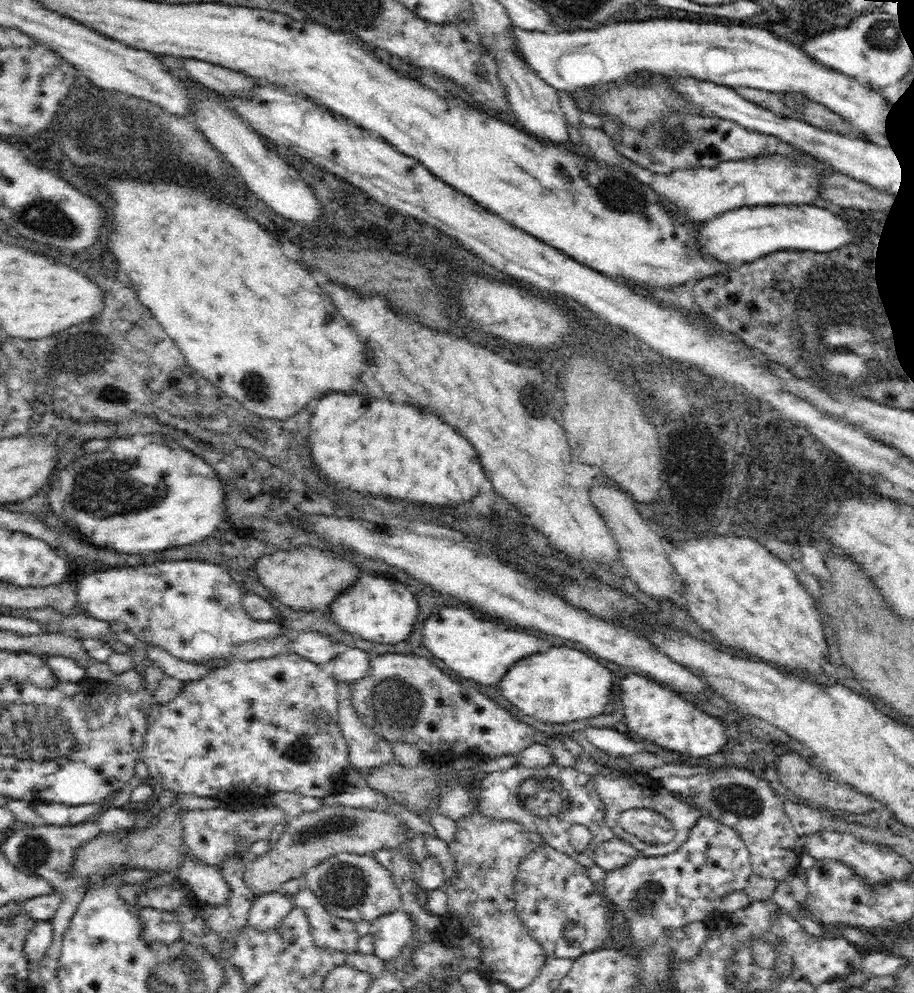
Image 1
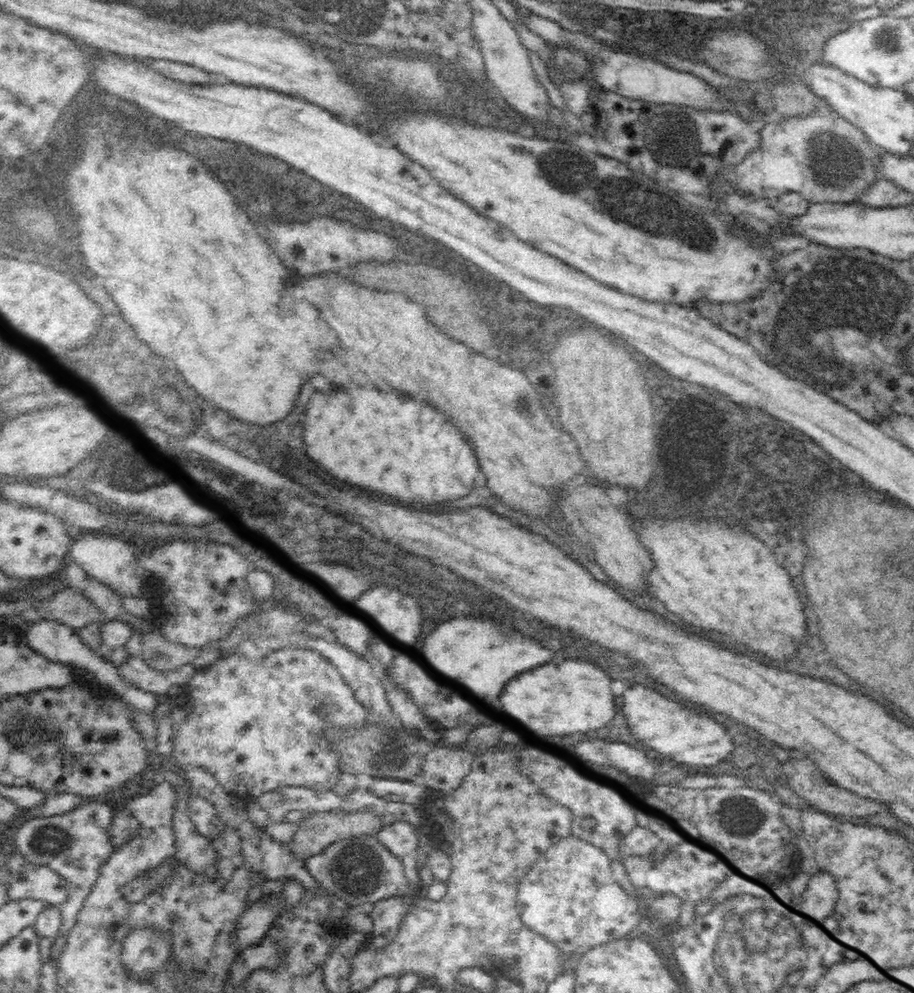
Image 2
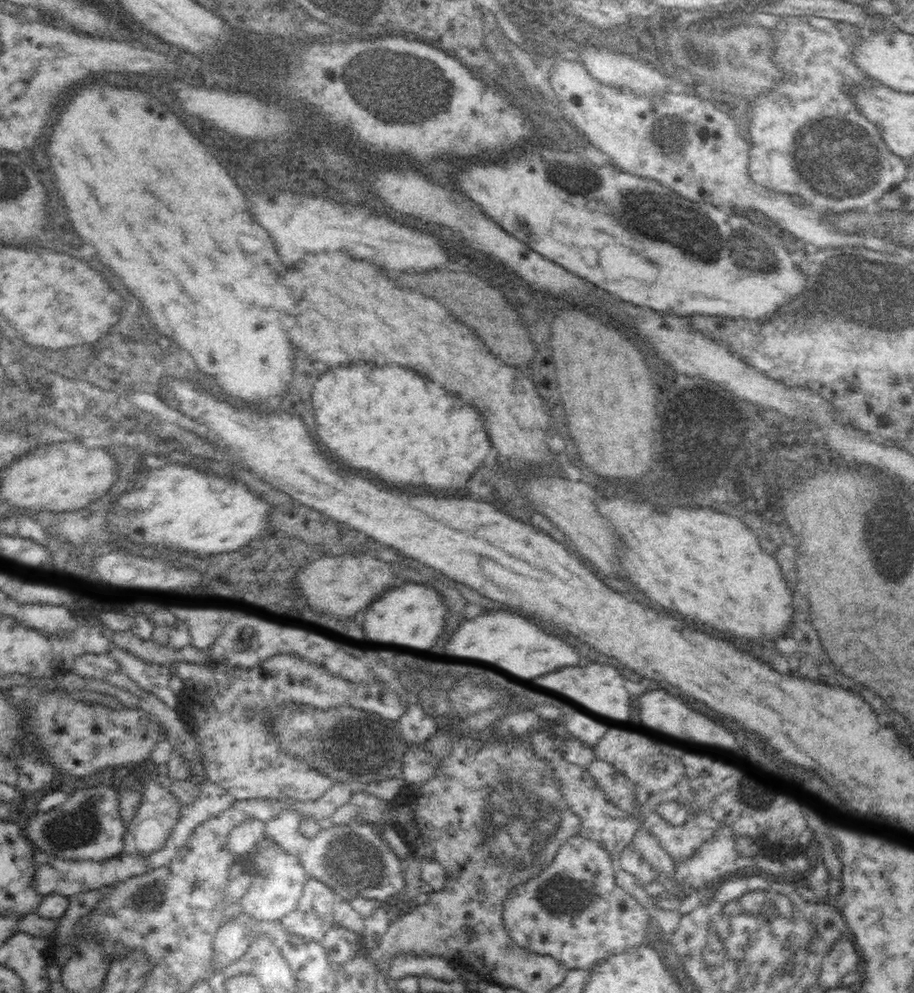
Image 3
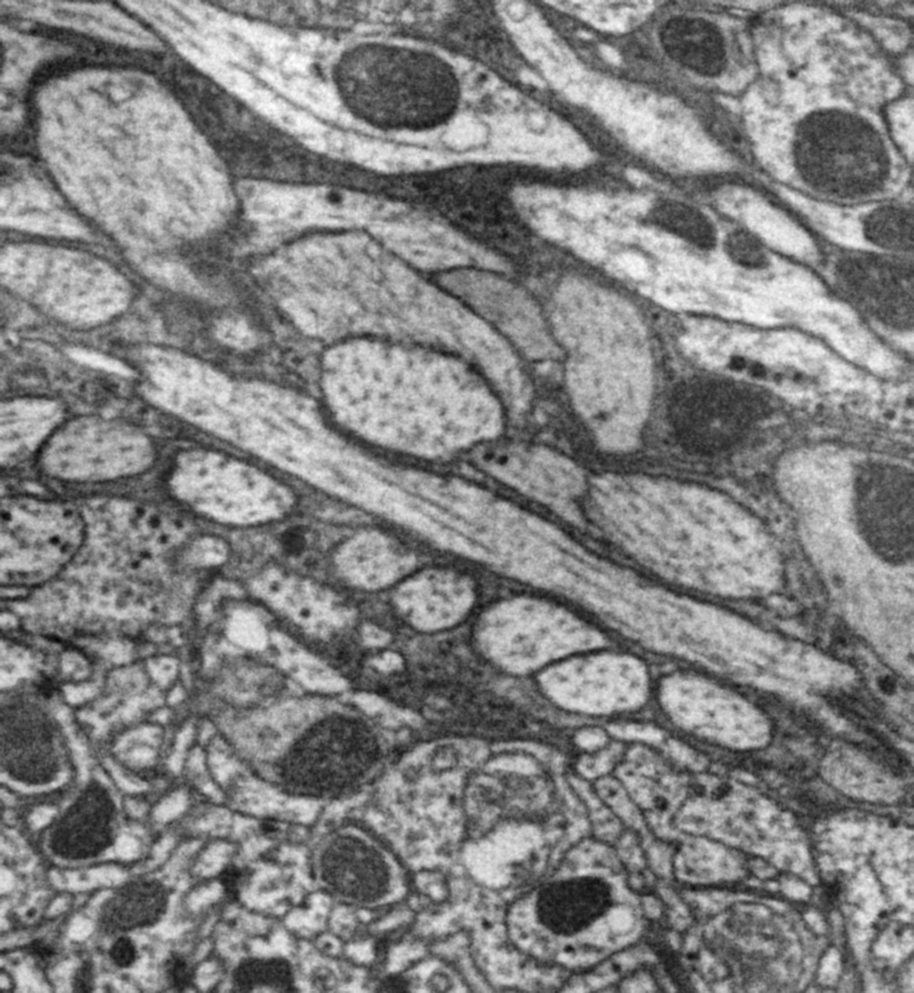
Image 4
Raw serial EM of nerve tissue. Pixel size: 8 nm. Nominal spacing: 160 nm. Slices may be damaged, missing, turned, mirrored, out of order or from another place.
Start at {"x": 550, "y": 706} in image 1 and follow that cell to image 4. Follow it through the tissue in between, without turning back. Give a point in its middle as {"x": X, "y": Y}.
{"x": 596, "y": 684}

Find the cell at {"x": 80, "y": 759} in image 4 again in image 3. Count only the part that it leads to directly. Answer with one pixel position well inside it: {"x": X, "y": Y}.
{"x": 87, "y": 827}

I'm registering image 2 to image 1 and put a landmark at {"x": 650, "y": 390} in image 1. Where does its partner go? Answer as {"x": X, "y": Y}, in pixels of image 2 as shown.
{"x": 647, "y": 394}

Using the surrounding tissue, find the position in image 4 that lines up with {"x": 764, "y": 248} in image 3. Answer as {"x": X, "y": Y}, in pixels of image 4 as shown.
{"x": 765, "y": 245}

